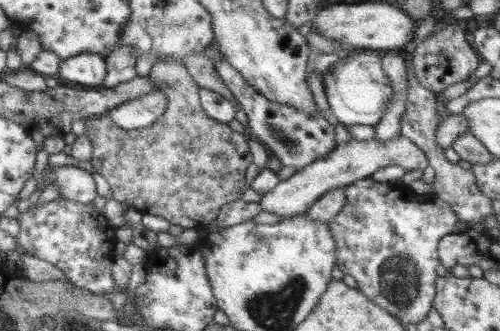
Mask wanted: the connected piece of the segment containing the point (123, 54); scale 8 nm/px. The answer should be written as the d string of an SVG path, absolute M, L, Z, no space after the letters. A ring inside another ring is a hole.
M119 45L109 56L109 75L103 87L112 88L124 82L136 79L136 63L138 63L138 51L128 45Z

